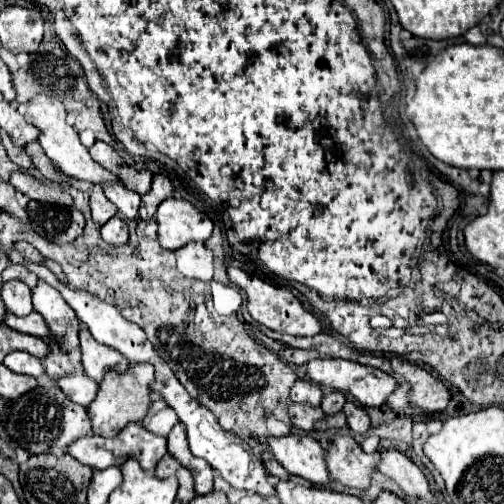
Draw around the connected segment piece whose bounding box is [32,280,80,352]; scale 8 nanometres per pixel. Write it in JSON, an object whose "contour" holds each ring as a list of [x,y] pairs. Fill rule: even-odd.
{"contour":[[[38,282],[32,290],[32,304],[38,314],[46,320],[50,328],[50,338],[62,352],[72,352],[78,348],[78,328],[80,322],[74,310],[66,304],[56,288],[46,282]]]}

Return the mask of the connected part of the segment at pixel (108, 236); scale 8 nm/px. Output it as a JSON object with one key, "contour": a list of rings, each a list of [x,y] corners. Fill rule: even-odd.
{"contour":[[[114,216],[110,218],[102,228],[100,228],[100,234],[102,234],[102,240],[110,246],[126,246],[128,244],[128,226],[122,218]]]}

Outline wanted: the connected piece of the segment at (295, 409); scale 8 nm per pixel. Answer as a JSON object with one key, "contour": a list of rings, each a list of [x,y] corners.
{"contour":[[[290,404],[288,412],[290,412],[290,418],[292,418],[292,424],[306,434],[312,432],[312,428],[318,420],[326,418],[322,408],[314,408],[314,406],[306,406],[306,404]]]}

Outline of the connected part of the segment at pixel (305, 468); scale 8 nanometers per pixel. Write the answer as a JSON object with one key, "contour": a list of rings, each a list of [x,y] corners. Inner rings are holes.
{"contour":[[[300,434],[286,438],[268,438],[270,450],[276,460],[290,472],[316,486],[326,486],[334,478],[326,470],[326,450],[318,440]]]}

